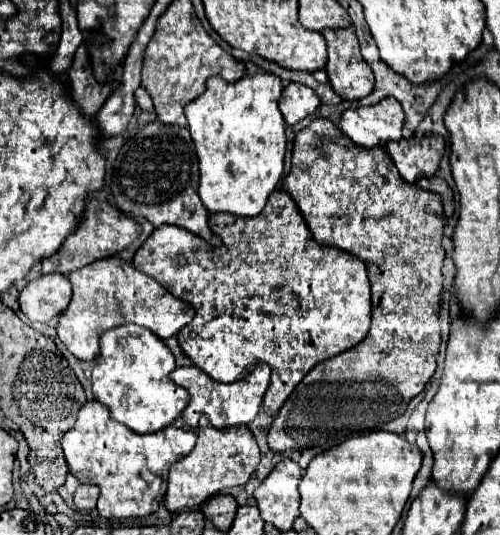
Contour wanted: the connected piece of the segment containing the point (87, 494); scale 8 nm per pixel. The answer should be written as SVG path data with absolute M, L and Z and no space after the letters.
M81 484L77 490L75 490L75 506L79 510L91 510L95 508L95 502L97 502L97 494L99 490L91 484Z

